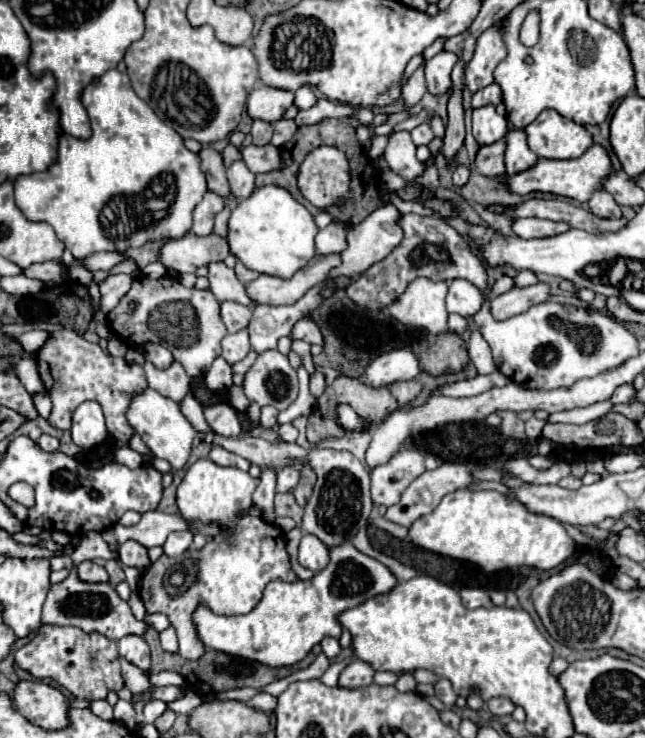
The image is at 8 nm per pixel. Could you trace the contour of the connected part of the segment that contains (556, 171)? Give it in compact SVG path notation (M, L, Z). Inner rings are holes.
M592 145L582 157L578 159L568 159L568 161L552 161L552 159L538 159L538 163L528 169L522 171L514 177L504 177L504 181L510 185L512 191L520 193L520 195L528 195L532 191L542 191L542 193L554 193L554 195L562 195L568 199L576 199L576 201L588 201L590 195L598 189L602 189L602 181L614 171L612 161L608 151L602 145Z

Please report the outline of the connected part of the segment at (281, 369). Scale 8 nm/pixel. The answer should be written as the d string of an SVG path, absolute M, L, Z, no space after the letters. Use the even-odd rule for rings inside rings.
M266 351L248 371L244 391L258 405L274 405L278 411L284 411L298 397L296 369L280 351Z

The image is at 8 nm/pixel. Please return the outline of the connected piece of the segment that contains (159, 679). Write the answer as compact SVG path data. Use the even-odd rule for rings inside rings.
M172 671L150 673L148 677L150 677L152 685L184 685L184 679L178 673L172 673Z

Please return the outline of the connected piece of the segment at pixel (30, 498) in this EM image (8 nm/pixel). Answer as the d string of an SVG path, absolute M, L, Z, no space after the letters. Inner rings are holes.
M26 483L16 485L16 501L24 507L34 507L34 489Z

